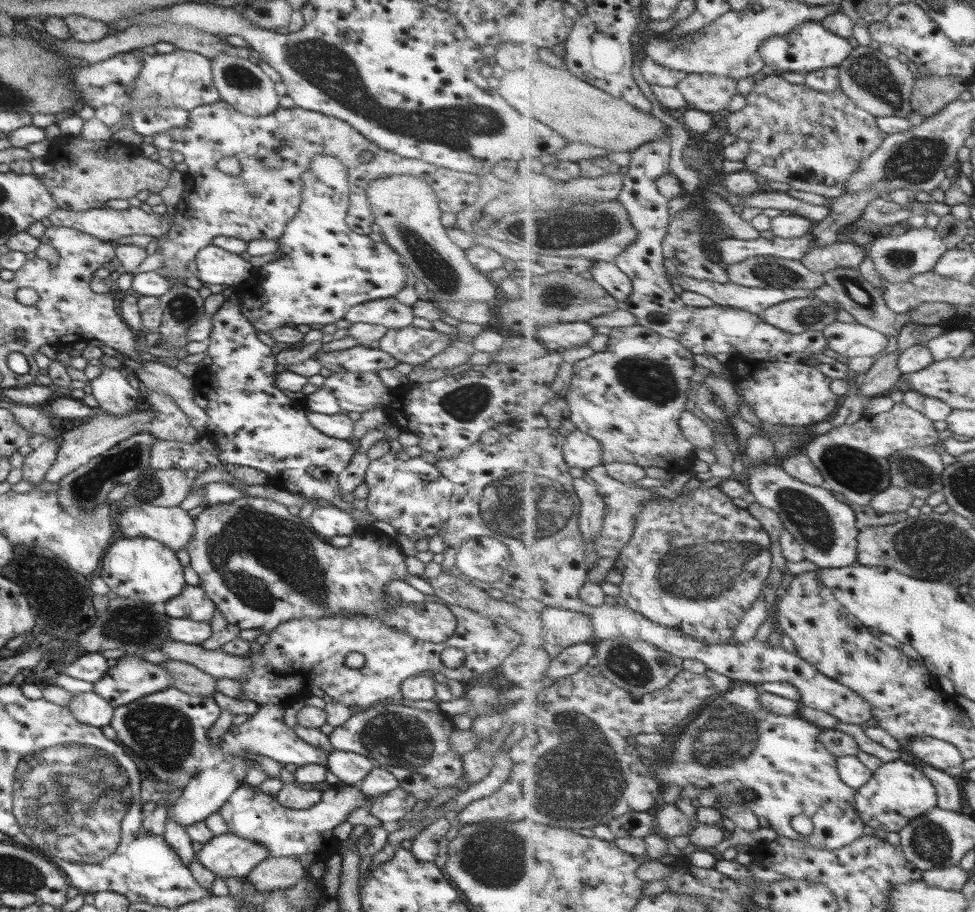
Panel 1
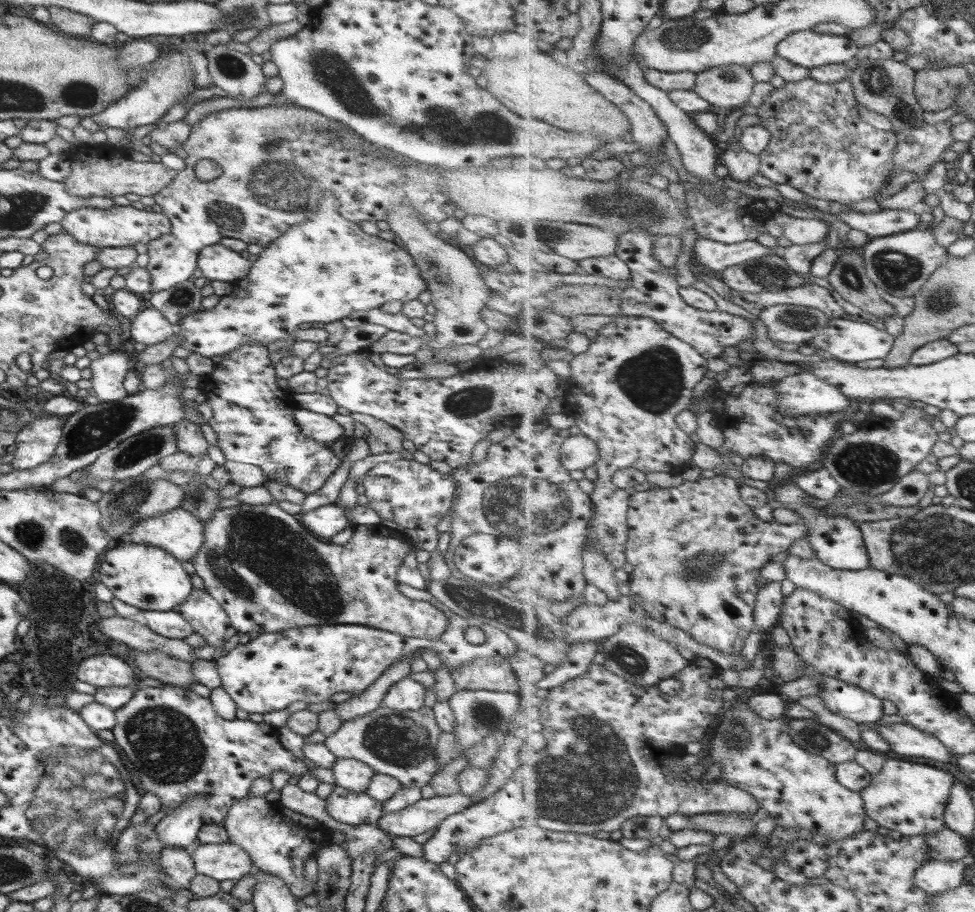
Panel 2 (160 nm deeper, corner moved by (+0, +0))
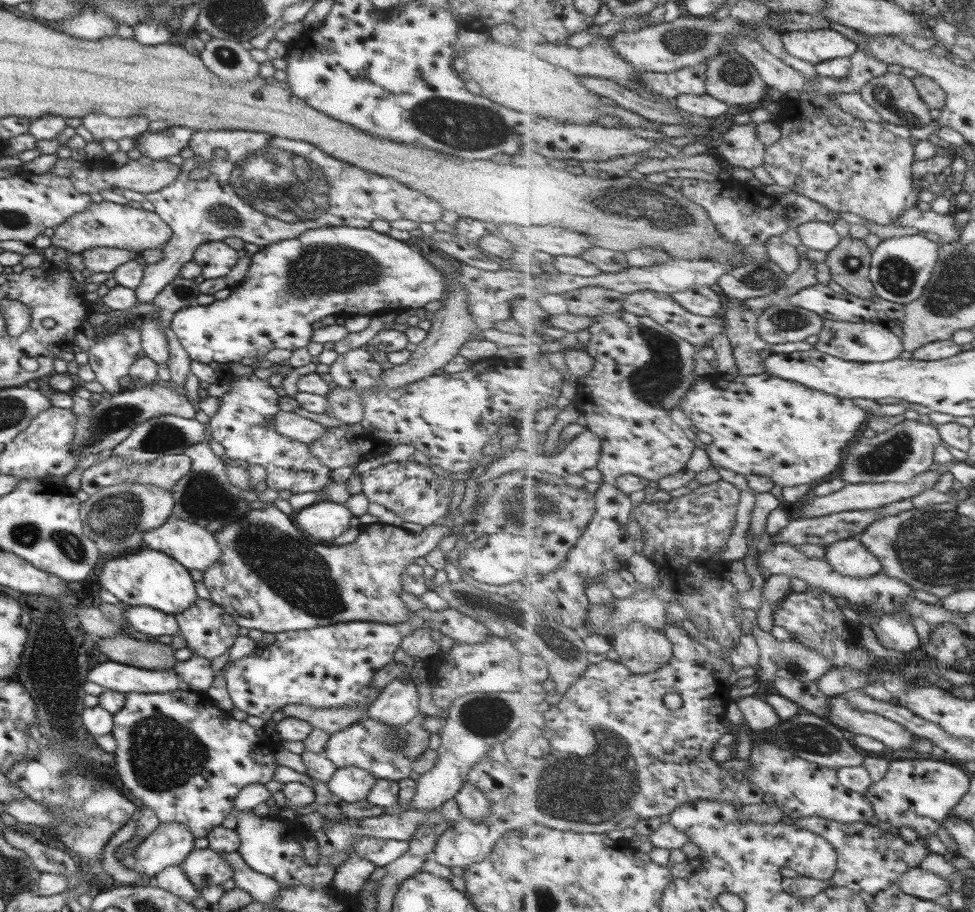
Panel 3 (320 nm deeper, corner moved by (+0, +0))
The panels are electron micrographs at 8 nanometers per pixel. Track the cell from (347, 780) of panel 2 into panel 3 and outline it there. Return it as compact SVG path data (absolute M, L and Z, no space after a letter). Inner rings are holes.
M347 766L337 768L326 782L329 792L343 802L366 800L367 793L375 784L376 778L360 768Z

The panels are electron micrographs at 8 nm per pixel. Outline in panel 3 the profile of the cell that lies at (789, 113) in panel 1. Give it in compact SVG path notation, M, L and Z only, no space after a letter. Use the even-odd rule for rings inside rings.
M858 50L853 57L852 70L849 75L843 78L827 78L827 76L818 75L813 79L809 79L809 87L807 87L803 93L799 94L798 100L782 98L780 102L782 109L774 119L775 124L781 126L782 135L775 144L766 147L766 155L764 158L764 168L777 185L790 189L798 194L806 195L810 197L811 200L815 200L815 202L827 205L831 210L837 212L851 212L861 218L865 218L865 220L870 220L875 224L879 224L879 226L889 226L896 218L900 218L906 210L910 210L910 208L915 208L917 206L917 202L919 201L916 189L917 183L913 180L913 176L911 176L911 174L914 174L912 168L914 168L913 152L915 152L915 146L909 142L909 139L895 136L893 132L885 130L885 128L877 122L867 122L867 120L861 120L858 117L854 117L832 101L833 96L837 96L837 94L859 93L871 79L885 75L887 70L889 70L889 66L885 65L885 63L879 61L879 59L875 57L867 55L865 51Z

